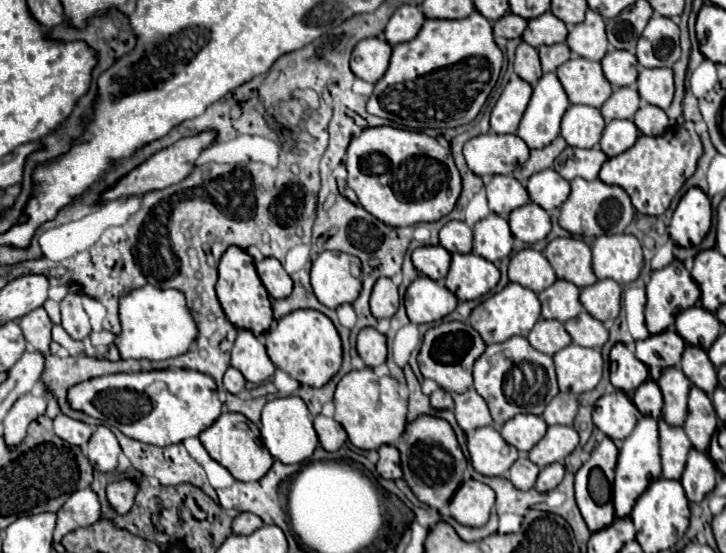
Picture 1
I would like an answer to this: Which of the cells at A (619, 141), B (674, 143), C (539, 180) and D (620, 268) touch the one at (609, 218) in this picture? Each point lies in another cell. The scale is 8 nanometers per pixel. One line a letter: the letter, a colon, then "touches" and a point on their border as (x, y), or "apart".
A: apart
B: touches (623, 190)
C: touches (567, 195)
D: touches (609, 234)

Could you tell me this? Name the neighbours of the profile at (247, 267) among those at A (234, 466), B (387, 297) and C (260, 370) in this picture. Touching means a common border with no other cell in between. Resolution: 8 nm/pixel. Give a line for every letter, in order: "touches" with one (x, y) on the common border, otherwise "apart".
A: apart
B: apart
C: touches (251, 332)

